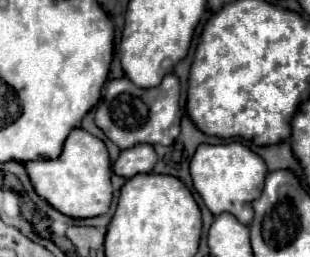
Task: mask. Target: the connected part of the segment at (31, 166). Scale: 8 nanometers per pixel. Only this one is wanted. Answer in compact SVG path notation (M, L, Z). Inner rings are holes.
M73 129L63 145L63 151L57 159L47 161L29 161L25 169L31 177L31 183L39 197L43 197L49 205L59 209L63 215L85 219L107 213L111 205L111 161L107 155L107 147L101 139L93 137L83 129Z

